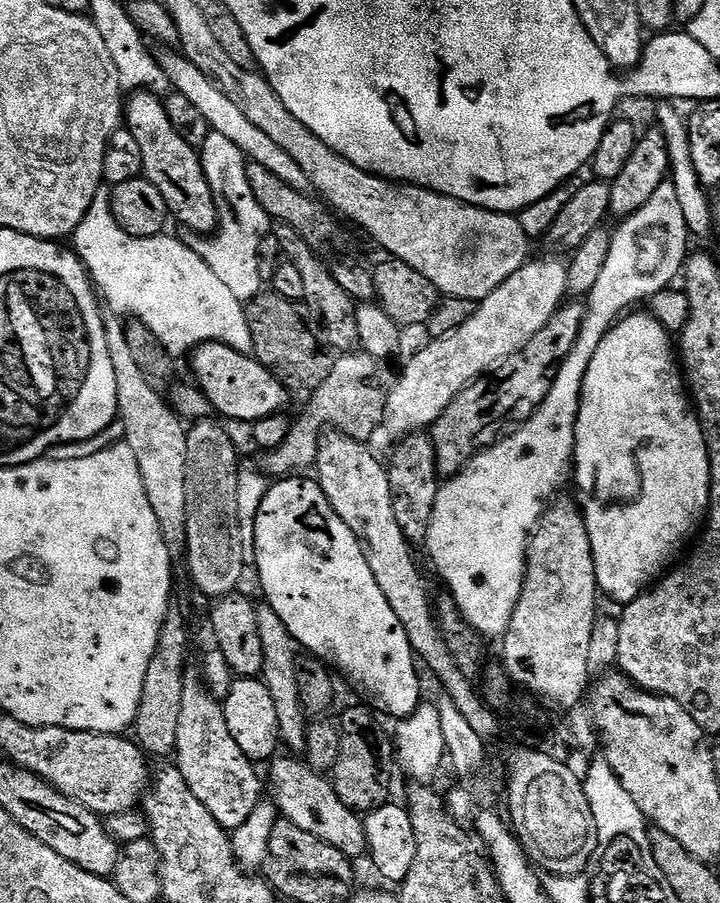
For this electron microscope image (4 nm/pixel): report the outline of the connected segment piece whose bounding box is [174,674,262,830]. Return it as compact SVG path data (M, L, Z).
M199 675L184 677L182 718L178 718L174 764L182 778L186 778L186 786L190 786L194 798L214 814L223 828L233 830L242 826L262 801L257 765L238 750L230 726L226 726L223 703L209 692L207 683L202 682Z

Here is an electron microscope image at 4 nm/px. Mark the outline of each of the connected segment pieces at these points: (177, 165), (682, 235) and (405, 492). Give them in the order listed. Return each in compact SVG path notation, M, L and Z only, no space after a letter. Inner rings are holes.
M136 90L126 100L126 128L142 146L143 175L166 198L169 213L174 214L196 234L212 234L218 228L218 201L204 173L200 152L186 142L186 138L170 120L165 101L151 90Z
M665 181L654 192L650 202L623 224L624 230L613 235L611 249L606 263L602 267L599 279L586 297L583 324L580 327L578 342L566 360L557 369L559 381L568 380L572 376L572 364L580 364L579 373L589 372L590 362L598 352L602 339L617 320L634 302L652 299L658 293L671 287L677 276L683 273L690 248L690 233L682 204L678 199L676 186Z
M412 434L396 448L392 456L392 464L387 465L396 517L402 526L402 534L413 546L423 545L428 539L432 526L434 502L438 498L441 481L438 479L438 449L431 435Z

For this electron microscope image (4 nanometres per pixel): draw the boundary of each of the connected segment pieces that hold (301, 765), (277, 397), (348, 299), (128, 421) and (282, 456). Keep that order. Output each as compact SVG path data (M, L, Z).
M273 759L270 767L272 767L272 788L276 791L274 798L283 819L306 830L306 834L322 838L322 842L342 850L342 854L346 854L349 858L365 855L368 852L368 838L363 819L357 813L351 812L342 802L342 798L338 798L331 779L308 767L303 759L280 759Z
M202 344L191 353L191 360L196 371L195 379L204 395L217 413L221 412L232 420L255 422L275 416L288 400L289 393L283 380L279 380L255 355L234 350L229 344Z
M281 223L277 228L280 229L277 230L276 236L280 239L281 246L284 247L286 254L284 256L301 271L302 279L306 284L304 300L312 303L320 311L320 320L324 323L323 339L329 345L332 343L334 347L340 348L336 350L355 349L360 344L360 330L356 317L357 301L353 300L350 294L346 294L346 290L342 290L342 286L334 278L332 268L324 265L323 258L316 253L319 251L313 245L308 244L306 238L298 234L298 230L294 230L286 223Z
M108 314L104 317L106 342L110 358L114 362L114 374L118 378L119 423L124 423L123 439L134 450L142 470L142 480L148 487L150 506L158 514L160 529L164 534L170 554L180 558L188 551L186 532L186 442L188 428L185 421L176 413L167 399L160 397L161 389L148 380L146 374L134 362L133 351L127 342L125 321L119 315Z
M363 350L337 355L330 378L326 378L326 382L322 382L322 386L311 393L312 401L309 402L308 409L300 417L295 417L286 442L263 453L263 471L272 478L287 478L303 473L303 468L311 469L320 454L322 433L331 428L343 432L353 440L371 441L370 438L379 430L380 423L383 420L385 423L388 398L394 387L394 375L388 367L385 361L375 360Z

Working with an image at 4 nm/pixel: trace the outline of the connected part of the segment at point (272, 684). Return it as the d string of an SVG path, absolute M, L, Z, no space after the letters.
M260 606L257 607L256 613L258 614L258 628L262 634L262 648L264 650L262 679L264 685L270 690L270 698L274 698L274 710L278 714L280 738L285 745L289 744L296 751L293 753L300 754L308 747L310 724L306 719L306 713L298 694L298 674L296 673L298 645L290 634L290 630L286 630L282 618L278 618L278 614L274 614L272 608Z

